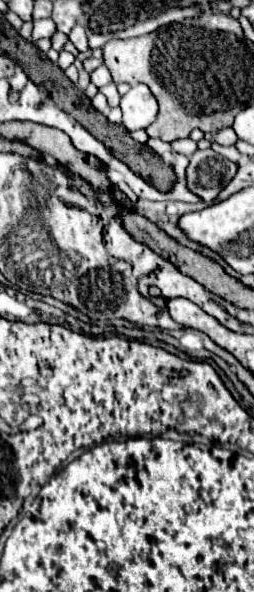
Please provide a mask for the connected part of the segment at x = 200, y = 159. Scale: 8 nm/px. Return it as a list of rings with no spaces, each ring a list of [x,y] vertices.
[[[205,149],[195,151],[189,157],[187,165],[187,187],[193,195],[197,195],[201,201],[211,203],[217,193],[233,179],[237,173],[237,165],[229,159],[221,157],[219,153]]]

